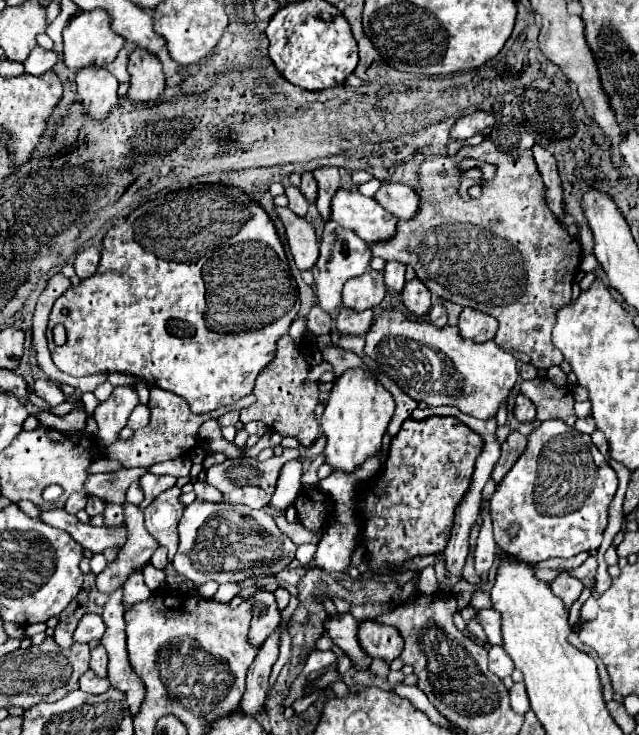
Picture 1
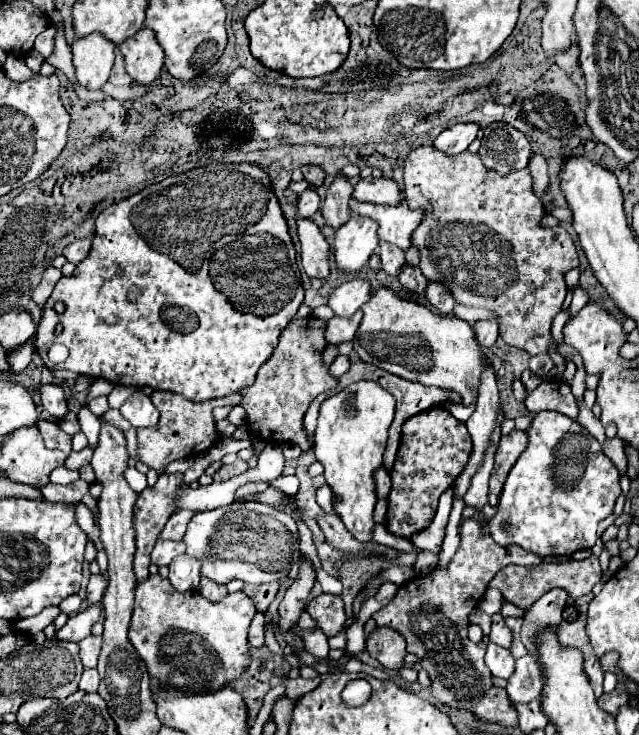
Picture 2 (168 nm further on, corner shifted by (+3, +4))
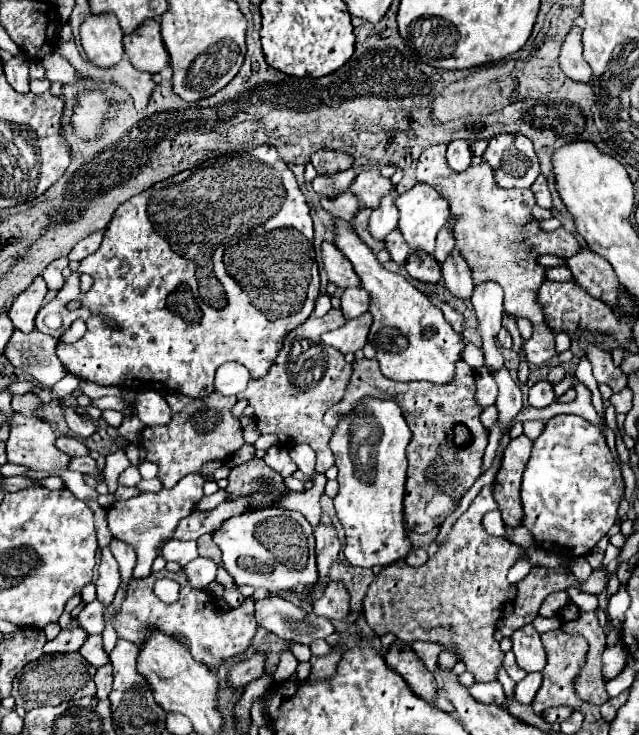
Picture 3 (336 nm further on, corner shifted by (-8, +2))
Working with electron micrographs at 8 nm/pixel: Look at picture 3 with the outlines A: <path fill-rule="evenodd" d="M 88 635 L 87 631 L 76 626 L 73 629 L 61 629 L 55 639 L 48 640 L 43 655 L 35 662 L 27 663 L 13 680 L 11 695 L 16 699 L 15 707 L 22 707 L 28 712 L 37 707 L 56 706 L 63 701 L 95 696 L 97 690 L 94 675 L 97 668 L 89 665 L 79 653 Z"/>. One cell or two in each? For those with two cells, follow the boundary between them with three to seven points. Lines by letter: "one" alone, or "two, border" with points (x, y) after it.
A: two, border (78, 652), (60, 652), (43, 654)

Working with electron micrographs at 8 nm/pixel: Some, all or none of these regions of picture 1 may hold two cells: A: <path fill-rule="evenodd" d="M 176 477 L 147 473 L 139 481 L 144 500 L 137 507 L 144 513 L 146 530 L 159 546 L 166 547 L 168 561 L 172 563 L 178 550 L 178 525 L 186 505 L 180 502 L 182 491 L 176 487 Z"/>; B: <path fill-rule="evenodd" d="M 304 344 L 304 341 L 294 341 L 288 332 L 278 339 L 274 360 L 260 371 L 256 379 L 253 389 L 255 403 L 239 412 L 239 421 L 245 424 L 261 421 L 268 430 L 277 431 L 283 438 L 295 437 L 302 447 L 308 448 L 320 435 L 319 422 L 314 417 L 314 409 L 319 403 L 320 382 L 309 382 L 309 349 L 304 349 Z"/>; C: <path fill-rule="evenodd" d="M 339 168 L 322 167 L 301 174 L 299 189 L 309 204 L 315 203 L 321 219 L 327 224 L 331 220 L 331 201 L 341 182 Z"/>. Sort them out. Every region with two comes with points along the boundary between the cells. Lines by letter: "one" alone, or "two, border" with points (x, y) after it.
A: two, border (175, 486), (164, 490), (143, 511)
B: one
C: two, border (313, 172), (317, 183), (315, 202)

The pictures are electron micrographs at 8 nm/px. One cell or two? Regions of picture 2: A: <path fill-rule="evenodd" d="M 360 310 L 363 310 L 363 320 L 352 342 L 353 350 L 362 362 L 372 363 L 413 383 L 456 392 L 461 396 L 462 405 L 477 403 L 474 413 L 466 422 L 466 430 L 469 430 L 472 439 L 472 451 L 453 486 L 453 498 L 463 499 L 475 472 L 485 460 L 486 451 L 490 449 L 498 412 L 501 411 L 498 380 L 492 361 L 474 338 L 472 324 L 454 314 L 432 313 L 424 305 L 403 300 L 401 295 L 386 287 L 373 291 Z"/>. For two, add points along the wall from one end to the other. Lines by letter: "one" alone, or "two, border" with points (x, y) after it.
A: two, border (492, 370), (489, 368), (481, 375), (480, 384), (477, 388), (476, 402)

